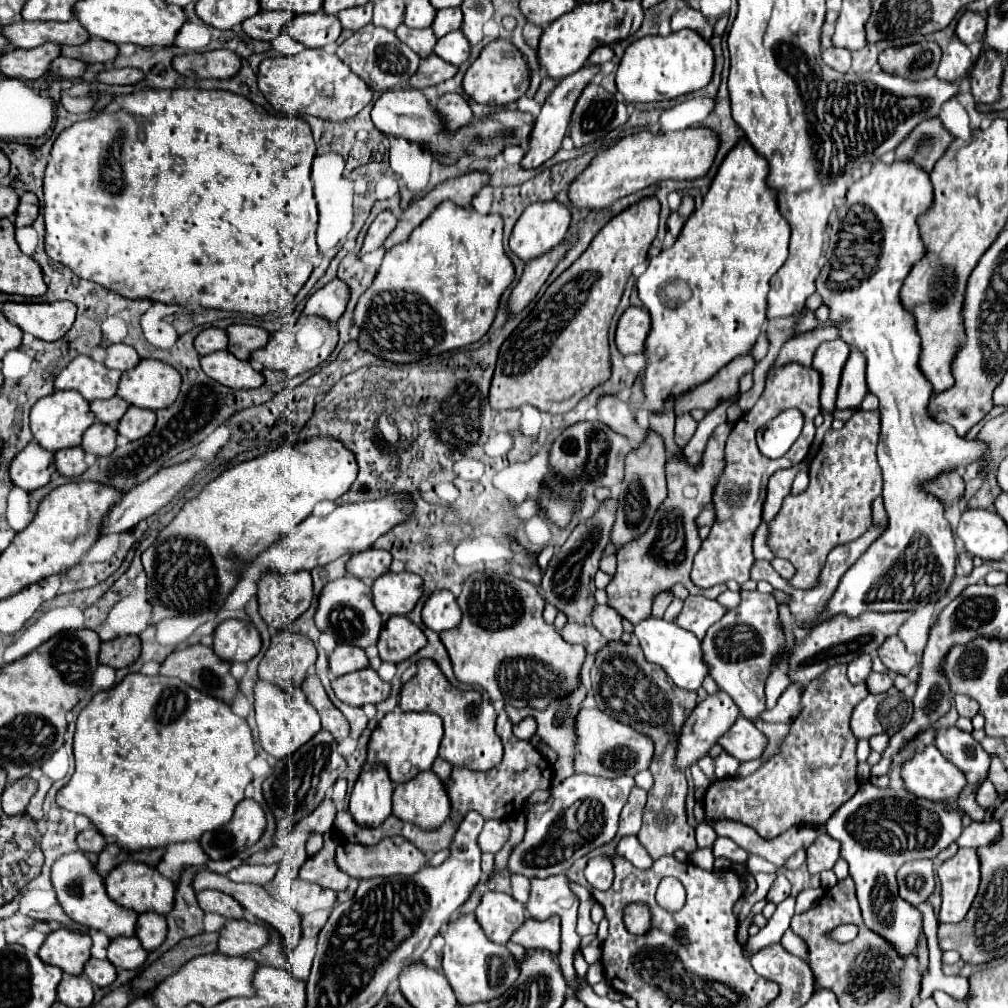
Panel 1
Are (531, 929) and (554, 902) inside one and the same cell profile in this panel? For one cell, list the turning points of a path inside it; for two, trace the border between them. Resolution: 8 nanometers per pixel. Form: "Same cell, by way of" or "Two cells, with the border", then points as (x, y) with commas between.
Two cells, with the border (527, 916), (538, 921), (546, 921), (546, 919), (553, 916), (558, 916), (561, 919), (561, 949), (557, 956)

